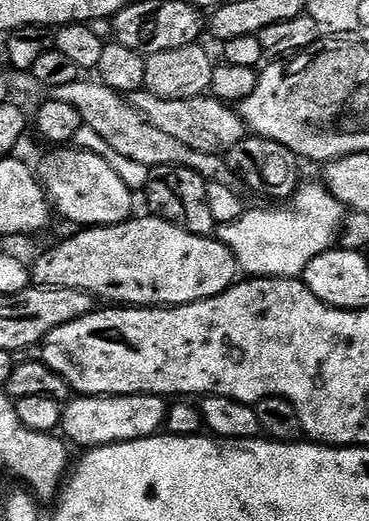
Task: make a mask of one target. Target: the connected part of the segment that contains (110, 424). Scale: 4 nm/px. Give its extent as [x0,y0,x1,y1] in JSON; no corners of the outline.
[59,395,166,449]

